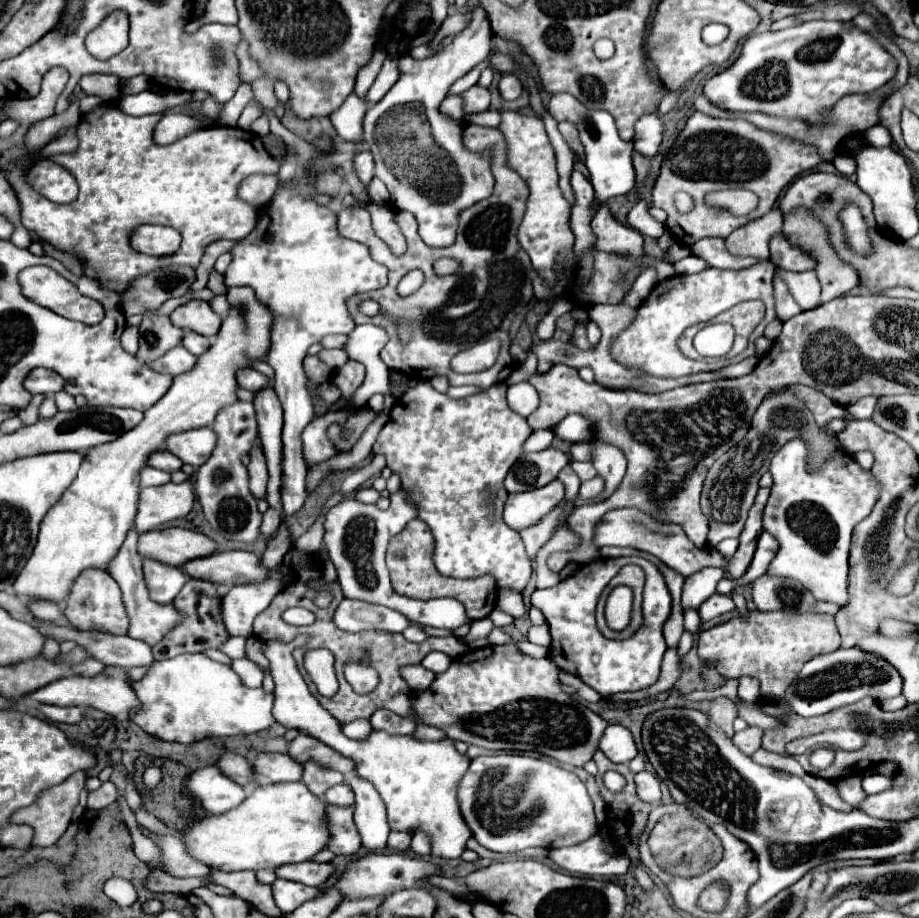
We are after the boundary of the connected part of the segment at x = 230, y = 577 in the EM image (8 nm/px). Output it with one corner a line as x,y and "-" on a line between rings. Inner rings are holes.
226,550
206,558
190,560
186,562
186,566
182,566
182,570
190,578
200,578
226,586
262,582
270,572
262,566
258,554
248,550

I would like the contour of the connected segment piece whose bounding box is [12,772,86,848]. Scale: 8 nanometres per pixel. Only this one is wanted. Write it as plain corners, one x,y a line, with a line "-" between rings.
84,772
72,774
72,778
68,778
66,782
58,784
58,786
52,786
50,790
40,792
34,803
25,807
24,810
18,810
12,816
12,822
16,822
16,824
28,824
30,820
38,822
36,828
34,828
31,846
44,846
46,848
46,846
52,846
52,844
58,842
58,838
66,832
66,828
68,828
68,824
72,820
72,810
78,804
78,798
80,798
80,792
84,788
84,782
86,782
86,774

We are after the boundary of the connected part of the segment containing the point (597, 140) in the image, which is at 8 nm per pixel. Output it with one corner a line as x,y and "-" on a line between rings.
554,94
550,104
548,104
548,112
556,118
556,122
568,120
574,122
580,130
580,140
584,144
586,150
586,168
590,172
590,182
594,186
594,202
592,208
598,208
600,204
604,204
608,198
618,196
618,194
626,194
634,188
634,166
632,166
632,142
624,142
618,136
616,130
616,122
614,118
606,112
606,110
586,110
586,106
582,106
582,102
578,98
574,98
572,94

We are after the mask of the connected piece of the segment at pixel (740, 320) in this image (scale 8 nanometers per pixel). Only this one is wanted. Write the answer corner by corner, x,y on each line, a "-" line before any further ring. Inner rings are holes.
750,300
750,302
742,302
730,310
726,310
726,314
720,314
718,318
714,318
712,322
728,322
734,326
736,330
736,340
734,340
734,348
730,350
730,354
726,356
728,360
738,356
740,352
746,350
748,346
748,338
754,332
754,328
762,322
764,318
764,304
758,300

